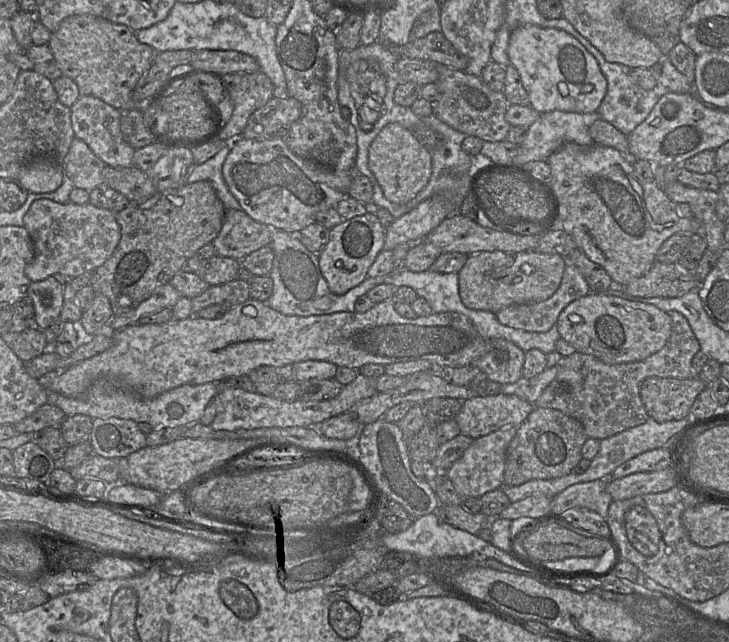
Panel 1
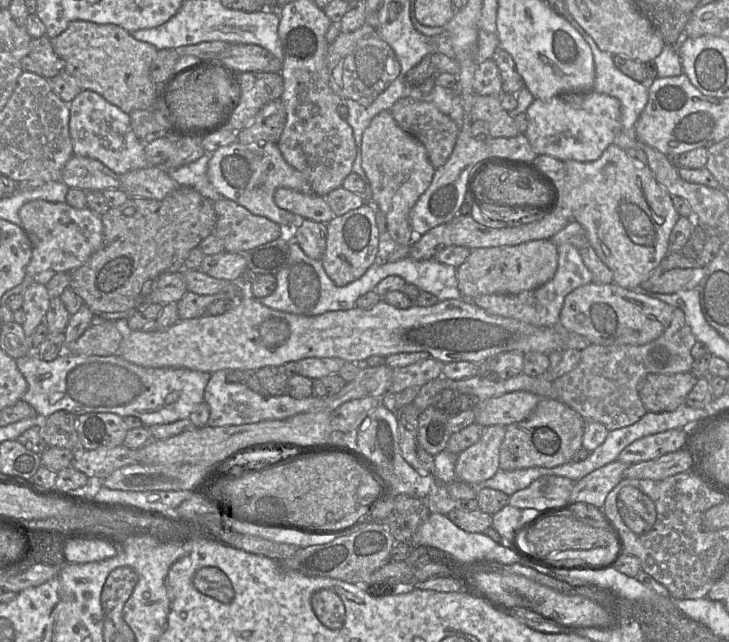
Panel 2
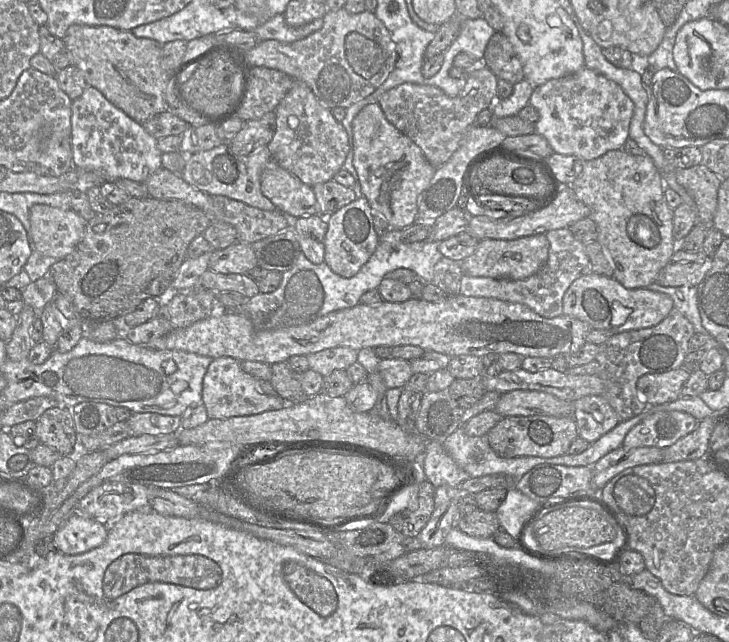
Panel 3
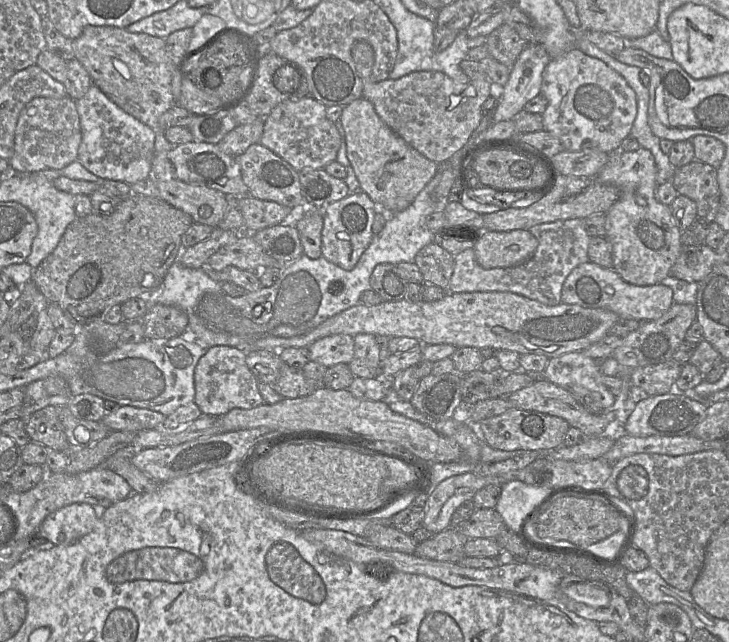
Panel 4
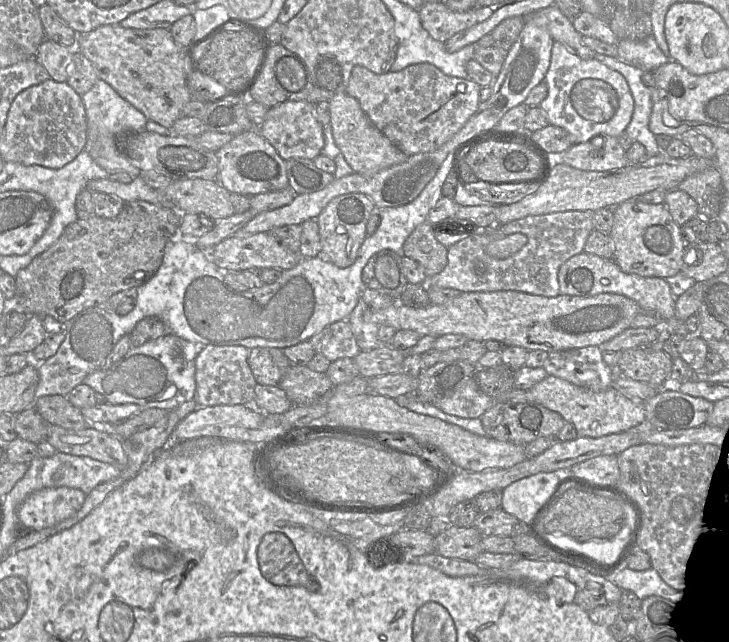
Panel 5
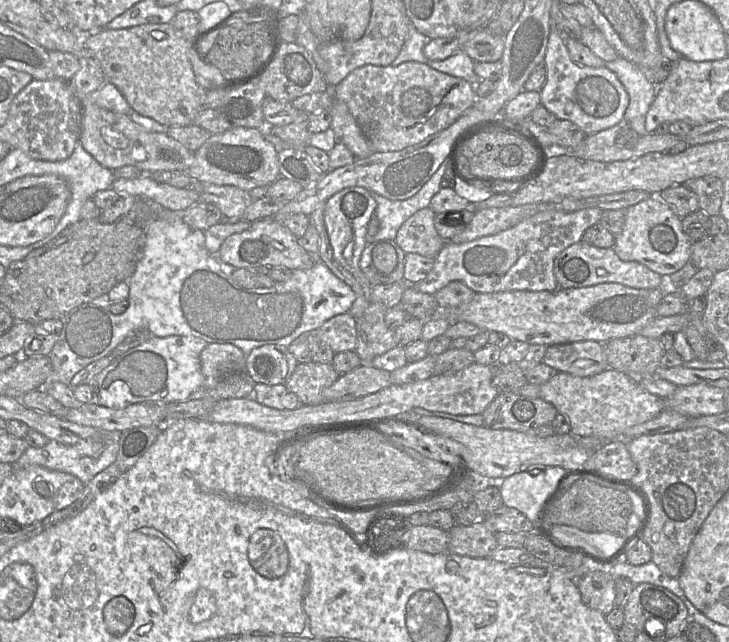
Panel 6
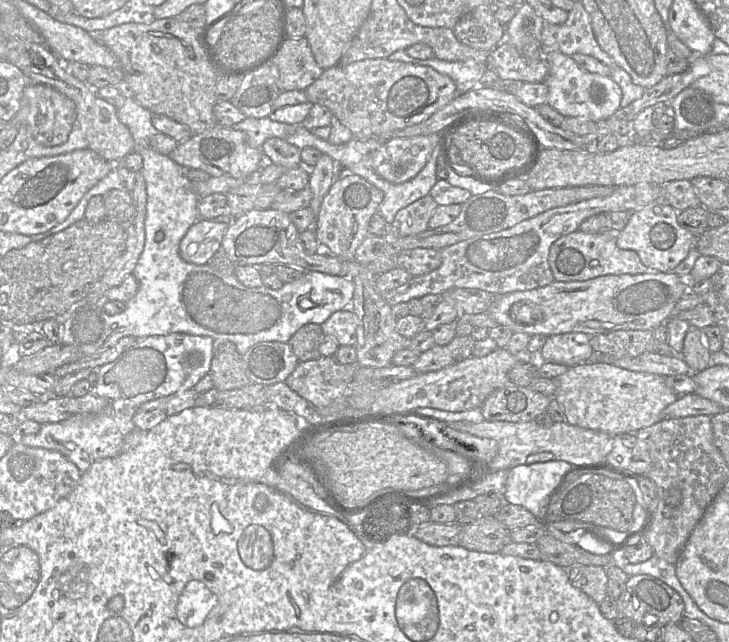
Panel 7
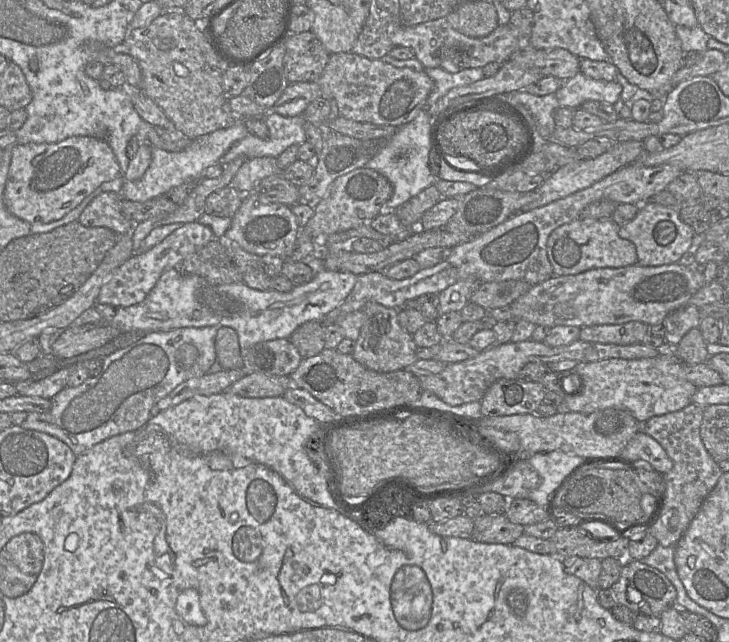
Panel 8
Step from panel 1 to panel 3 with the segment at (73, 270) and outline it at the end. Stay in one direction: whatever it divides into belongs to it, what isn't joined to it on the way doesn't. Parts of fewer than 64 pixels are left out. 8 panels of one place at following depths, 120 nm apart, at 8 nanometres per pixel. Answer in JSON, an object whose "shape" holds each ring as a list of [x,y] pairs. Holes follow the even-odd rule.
{"shape":[[[35,204],[29,212],[30,238],[43,256],[55,260],[70,254],[84,235],[87,220],[72,209]]]}

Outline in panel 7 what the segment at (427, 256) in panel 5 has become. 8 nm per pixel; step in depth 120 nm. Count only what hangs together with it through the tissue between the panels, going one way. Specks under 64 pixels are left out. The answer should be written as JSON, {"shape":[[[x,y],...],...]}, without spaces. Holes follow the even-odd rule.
{"shape":[[[430,194],[400,209],[392,223],[393,232],[401,236],[421,233],[427,230],[429,220],[438,204]]]}

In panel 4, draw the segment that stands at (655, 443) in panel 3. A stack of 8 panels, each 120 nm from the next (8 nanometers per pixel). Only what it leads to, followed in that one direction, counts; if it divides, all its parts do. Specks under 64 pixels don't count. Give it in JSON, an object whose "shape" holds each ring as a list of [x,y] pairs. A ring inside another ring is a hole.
{"shape":[[[667,393],[649,396],[633,406],[625,424],[625,432],[635,437],[687,435],[704,419],[708,407],[709,405],[683,394]]]}

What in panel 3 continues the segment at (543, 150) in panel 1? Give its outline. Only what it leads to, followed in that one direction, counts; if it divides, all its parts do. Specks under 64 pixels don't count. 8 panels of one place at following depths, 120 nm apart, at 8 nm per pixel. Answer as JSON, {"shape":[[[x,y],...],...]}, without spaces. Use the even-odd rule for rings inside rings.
{"shape":[[[586,66],[573,74],[548,80],[535,87],[529,104],[539,114],[535,133],[548,141],[554,153],[576,156],[582,161],[594,160],[610,150],[622,149],[628,139],[629,125],[634,113],[632,100],[618,84]]]}

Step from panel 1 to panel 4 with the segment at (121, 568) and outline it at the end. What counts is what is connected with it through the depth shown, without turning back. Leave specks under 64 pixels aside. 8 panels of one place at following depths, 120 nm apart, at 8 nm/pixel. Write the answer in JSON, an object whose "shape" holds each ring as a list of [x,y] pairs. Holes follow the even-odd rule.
{"shape":[[[73,503],[49,514],[37,534],[53,545],[70,545],[93,531],[97,521],[94,506]]]}

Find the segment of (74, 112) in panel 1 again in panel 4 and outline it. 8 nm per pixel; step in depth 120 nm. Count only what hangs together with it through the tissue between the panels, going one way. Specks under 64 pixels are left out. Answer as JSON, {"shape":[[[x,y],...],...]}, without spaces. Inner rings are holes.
{"shape":[[[95,84],[75,101],[82,132],[78,161],[88,171],[106,180],[132,185],[150,177],[155,155],[155,131],[123,111]]]}

